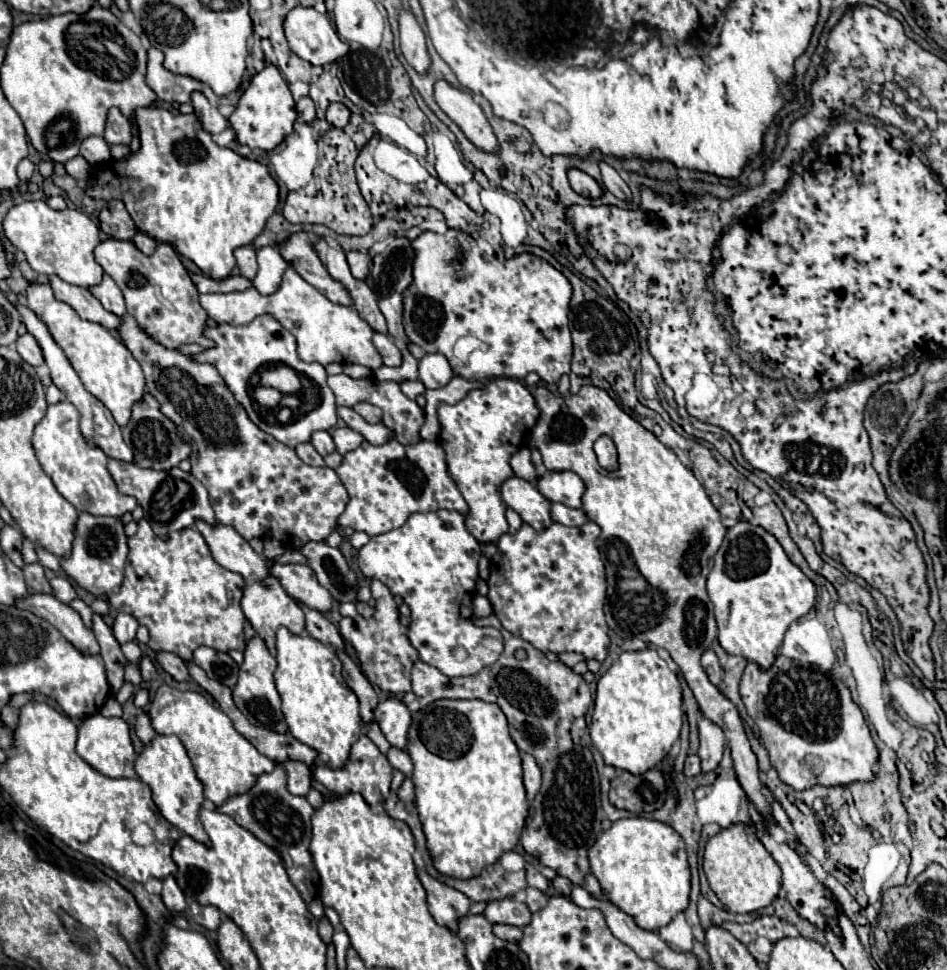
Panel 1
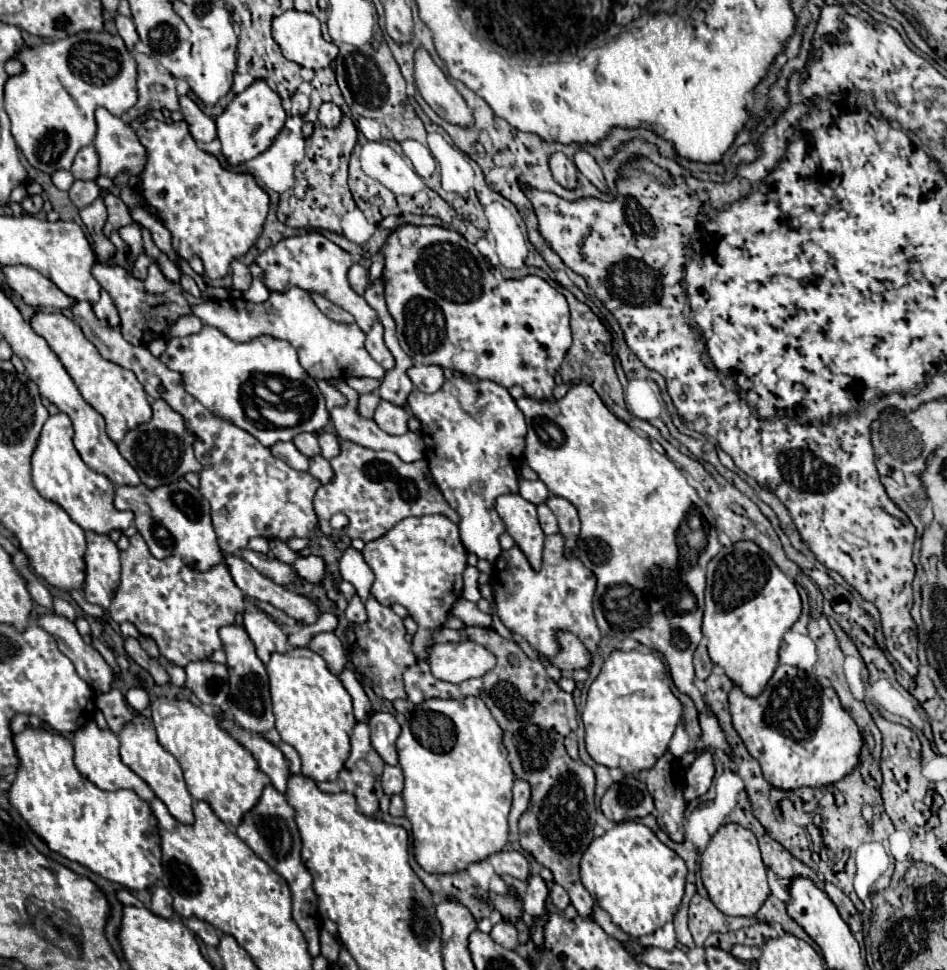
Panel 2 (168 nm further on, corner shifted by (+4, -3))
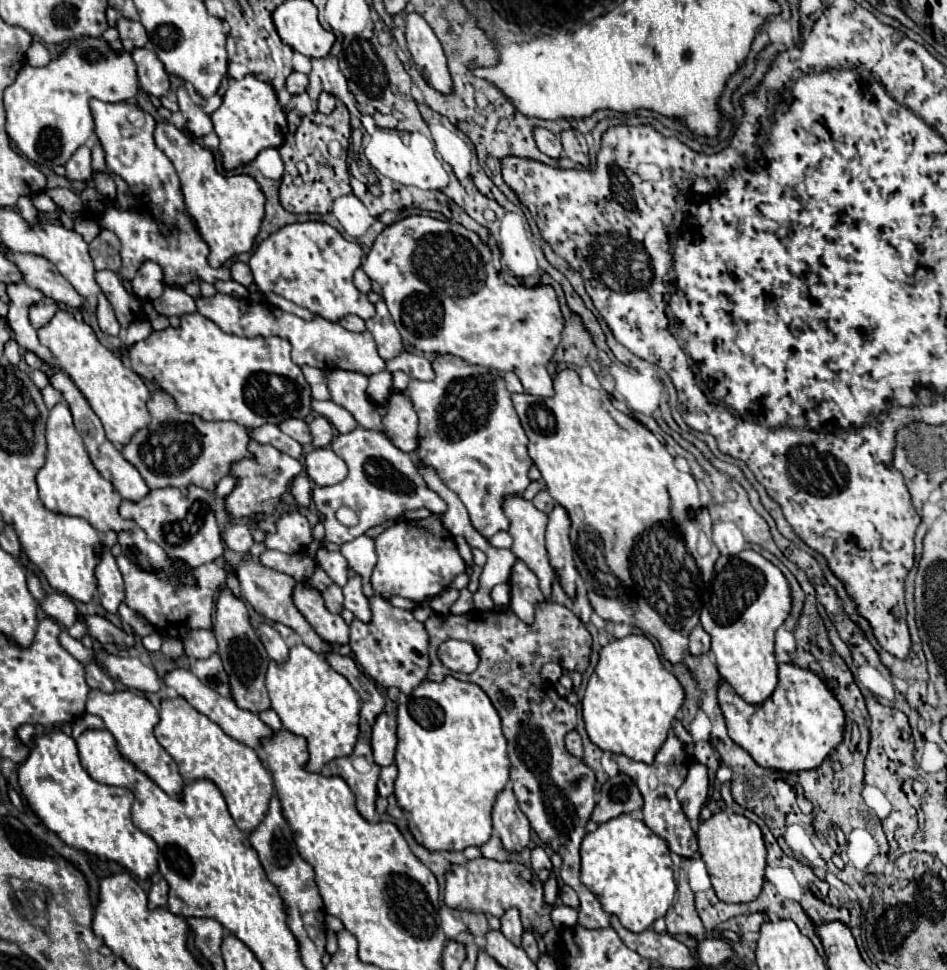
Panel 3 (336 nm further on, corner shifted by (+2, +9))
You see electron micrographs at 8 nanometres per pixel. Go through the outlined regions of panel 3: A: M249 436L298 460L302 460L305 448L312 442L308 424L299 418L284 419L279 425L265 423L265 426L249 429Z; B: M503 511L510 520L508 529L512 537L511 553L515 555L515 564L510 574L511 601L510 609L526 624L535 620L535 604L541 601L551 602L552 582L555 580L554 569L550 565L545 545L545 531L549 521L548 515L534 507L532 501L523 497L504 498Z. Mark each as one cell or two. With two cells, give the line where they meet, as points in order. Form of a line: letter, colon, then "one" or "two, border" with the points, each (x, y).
A: two, border (278, 425), (285, 434), (291, 436), (305, 447)
B: two, border (515, 560), (519, 559), (537, 578), (539, 590), (545, 599)

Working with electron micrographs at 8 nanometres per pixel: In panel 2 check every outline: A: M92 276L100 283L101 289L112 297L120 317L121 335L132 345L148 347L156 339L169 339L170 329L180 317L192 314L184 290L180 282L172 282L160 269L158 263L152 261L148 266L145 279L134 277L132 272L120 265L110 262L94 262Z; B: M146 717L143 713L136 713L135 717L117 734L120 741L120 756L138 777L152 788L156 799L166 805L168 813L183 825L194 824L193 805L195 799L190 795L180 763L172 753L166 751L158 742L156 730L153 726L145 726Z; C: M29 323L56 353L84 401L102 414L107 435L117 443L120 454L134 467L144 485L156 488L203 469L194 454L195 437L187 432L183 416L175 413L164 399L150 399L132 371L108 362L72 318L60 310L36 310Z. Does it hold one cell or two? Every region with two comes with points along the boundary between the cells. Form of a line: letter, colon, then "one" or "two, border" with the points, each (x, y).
A: one
B: one
C: two, border (150, 399), (149, 403), (152, 413), (149, 419), (140, 422), (132, 428), (117, 444)

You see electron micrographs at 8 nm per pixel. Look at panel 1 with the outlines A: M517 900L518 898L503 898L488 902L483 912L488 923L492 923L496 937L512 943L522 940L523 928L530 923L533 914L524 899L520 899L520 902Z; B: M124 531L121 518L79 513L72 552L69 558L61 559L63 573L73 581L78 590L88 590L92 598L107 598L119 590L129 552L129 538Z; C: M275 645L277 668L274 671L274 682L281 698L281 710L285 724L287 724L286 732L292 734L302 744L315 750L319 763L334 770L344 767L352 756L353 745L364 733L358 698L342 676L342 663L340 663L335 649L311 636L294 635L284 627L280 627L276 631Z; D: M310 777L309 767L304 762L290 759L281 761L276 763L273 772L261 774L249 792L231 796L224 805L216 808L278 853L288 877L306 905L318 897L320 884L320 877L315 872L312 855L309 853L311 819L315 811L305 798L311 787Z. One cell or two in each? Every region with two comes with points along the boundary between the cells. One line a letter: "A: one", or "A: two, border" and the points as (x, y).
A: two, border (492, 924), (506, 923), (516, 925), (522, 929)
B: one
C: one
D: two, border (281, 763), (287, 789), (296, 795), (304, 797)

